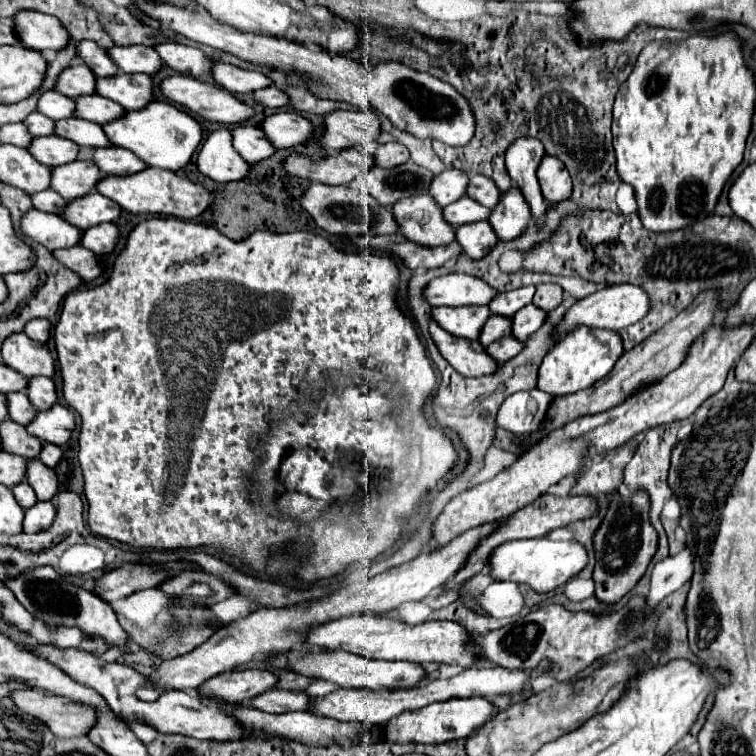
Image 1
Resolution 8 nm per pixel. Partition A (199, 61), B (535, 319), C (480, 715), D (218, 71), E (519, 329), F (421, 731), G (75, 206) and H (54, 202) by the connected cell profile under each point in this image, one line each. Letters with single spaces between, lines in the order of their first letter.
A
B E
C F
D
G
H

